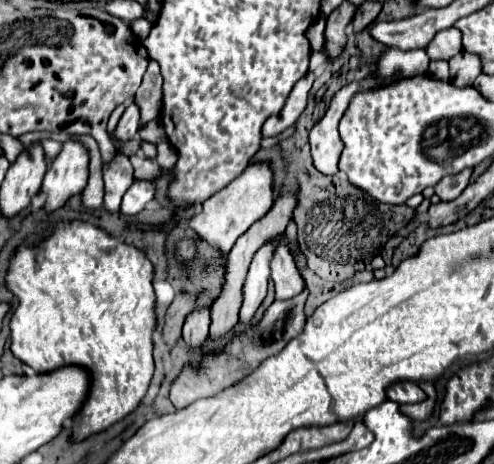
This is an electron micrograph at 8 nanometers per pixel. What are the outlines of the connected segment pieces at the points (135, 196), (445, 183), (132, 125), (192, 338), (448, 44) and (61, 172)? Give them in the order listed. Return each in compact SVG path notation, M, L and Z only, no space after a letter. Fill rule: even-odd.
M138 180L134 182L128 192L122 198L122 206L120 212L126 216L136 216L138 212L144 210L144 206L154 198L154 186L146 180Z
M466 168L466 170L462 170L462 172L458 172L458 174L452 174L452 176L442 178L442 180L434 186L436 194L440 196L440 200L456 200L456 198L462 194L462 190L468 186L470 174L472 174L472 170Z
M130 104L122 114L116 130L112 132L112 140L118 144L126 144L136 136L138 128L140 128L140 110L136 104Z
M200 308L186 318L182 336L190 350L202 350L208 344L208 326L210 326L210 308Z
M456 28L438 32L426 46L426 52L430 60L450 60L458 52L462 52L462 32L458 32Z
M66 140L60 154L50 162L42 190L46 192L46 210L60 208L70 196L84 190L90 176L90 154L80 140Z

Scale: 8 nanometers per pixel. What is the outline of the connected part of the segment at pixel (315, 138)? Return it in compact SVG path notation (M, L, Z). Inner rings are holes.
M368 76L360 82L346 84L330 102L330 108L326 110L324 118L316 122L316 126L310 130L310 146L312 146L312 160L314 166L322 174L338 174L338 162L342 154L342 138L338 134L338 122L344 116L350 100L356 92L368 92L376 90L384 84L378 76Z

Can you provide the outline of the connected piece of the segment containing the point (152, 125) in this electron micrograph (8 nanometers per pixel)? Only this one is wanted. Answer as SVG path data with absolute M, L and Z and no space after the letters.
M158 118L156 120L150 120L148 124L144 124L138 134L140 134L142 140L152 140L152 144L158 144L158 142L166 140L166 134L162 130L162 122Z

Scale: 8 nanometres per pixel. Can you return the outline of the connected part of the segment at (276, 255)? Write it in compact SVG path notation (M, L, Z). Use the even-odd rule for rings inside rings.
M280 234L274 240L274 250L272 250L272 260L270 260L270 268L272 268L272 280L276 284L276 298L286 300L286 298L294 298L296 294L302 292L304 288L304 280L300 278L296 266L294 266L294 258L290 254L288 244L284 242L284 234Z

